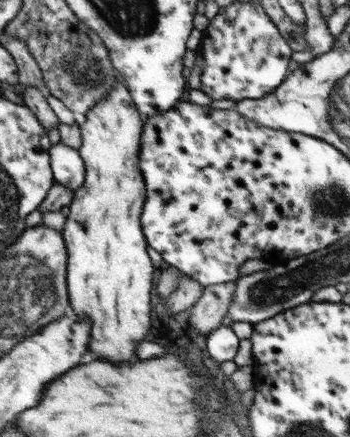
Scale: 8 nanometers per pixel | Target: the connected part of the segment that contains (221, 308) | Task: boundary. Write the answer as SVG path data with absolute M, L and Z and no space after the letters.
M236 282L216 284L205 287L202 296L188 310L188 325L191 329L207 336L209 332L221 325L221 320L227 315L227 308L235 297Z

